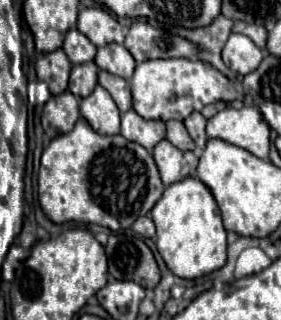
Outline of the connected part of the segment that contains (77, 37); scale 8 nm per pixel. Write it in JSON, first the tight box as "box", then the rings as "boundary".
{"box":[63,28,97,64],"boundary":[[[71,28],[65,36],[63,42],[63,50],[67,52],[67,58],[71,60],[71,64],[85,64],[91,62],[97,54],[97,48],[89,42],[89,38],[85,34],[81,34],[77,28]]]}

